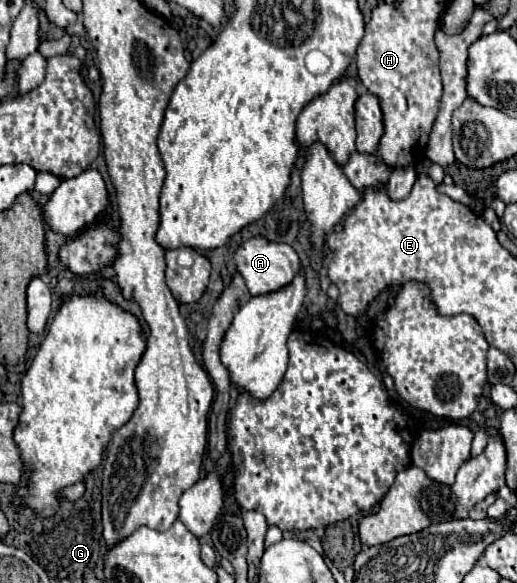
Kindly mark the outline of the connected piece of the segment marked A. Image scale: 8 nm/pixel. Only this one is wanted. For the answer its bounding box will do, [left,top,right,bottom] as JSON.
[233,236,301,296]

